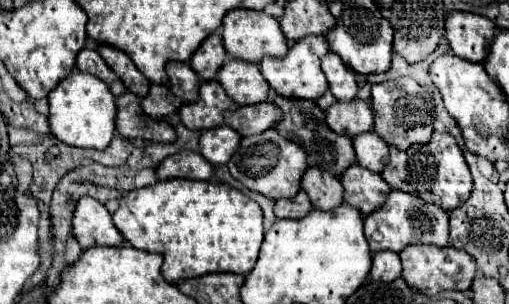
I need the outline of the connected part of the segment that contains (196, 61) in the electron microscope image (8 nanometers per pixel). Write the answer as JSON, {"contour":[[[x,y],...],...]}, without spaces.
{"contour":[[[212,33],[206,37],[196,53],[190,59],[190,67],[198,73],[202,81],[212,81],[216,77],[216,71],[226,61],[226,49],[222,45],[222,37],[218,33]]]}

